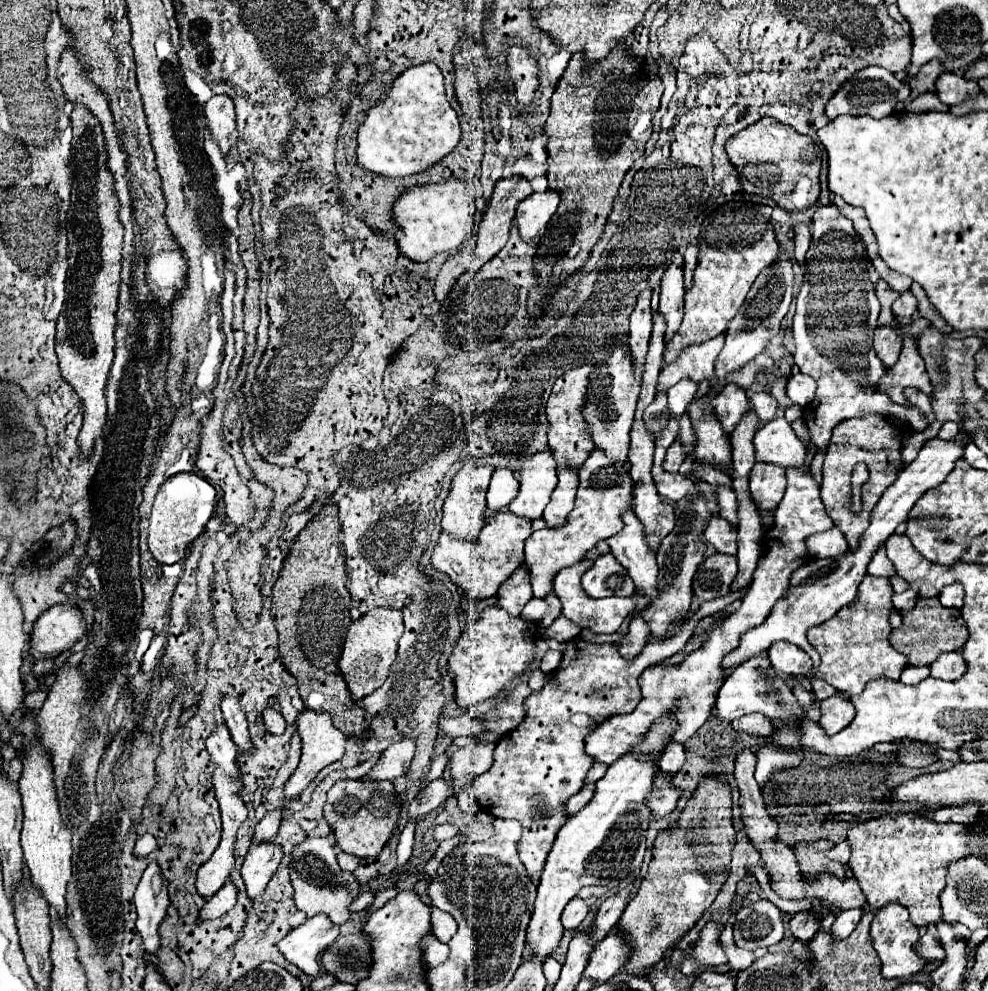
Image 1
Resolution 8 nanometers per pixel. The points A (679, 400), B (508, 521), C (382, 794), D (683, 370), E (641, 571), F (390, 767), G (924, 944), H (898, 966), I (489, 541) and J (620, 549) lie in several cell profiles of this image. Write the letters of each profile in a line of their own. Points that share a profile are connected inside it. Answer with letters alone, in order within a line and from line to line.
A
B I
C
D
E J
F
G
H

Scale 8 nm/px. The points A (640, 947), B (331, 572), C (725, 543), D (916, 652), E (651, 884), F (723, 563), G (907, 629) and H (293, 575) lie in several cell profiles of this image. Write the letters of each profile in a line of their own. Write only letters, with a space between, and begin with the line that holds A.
A E
B H
C
D G
F

